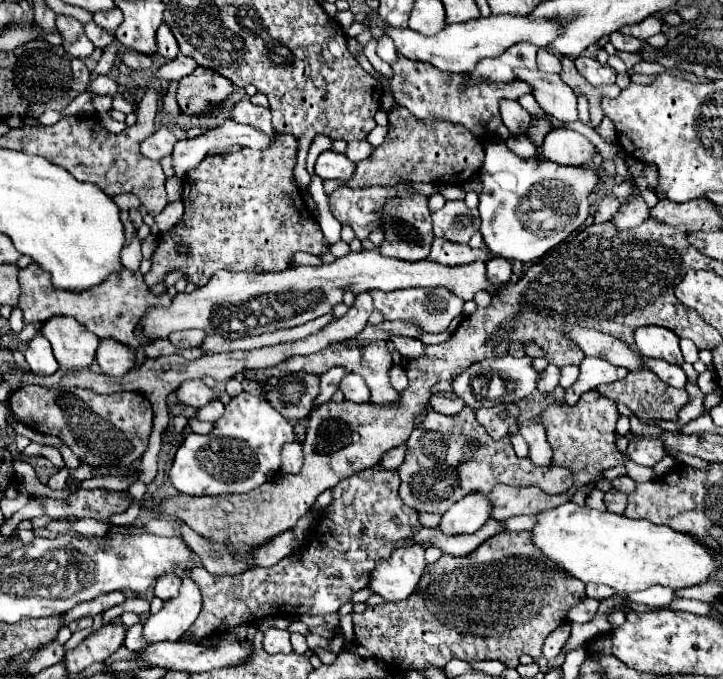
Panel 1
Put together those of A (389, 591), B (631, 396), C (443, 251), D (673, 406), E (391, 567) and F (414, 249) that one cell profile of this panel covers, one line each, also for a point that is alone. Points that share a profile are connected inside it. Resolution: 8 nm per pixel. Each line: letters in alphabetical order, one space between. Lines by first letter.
A E
B D
C
F

